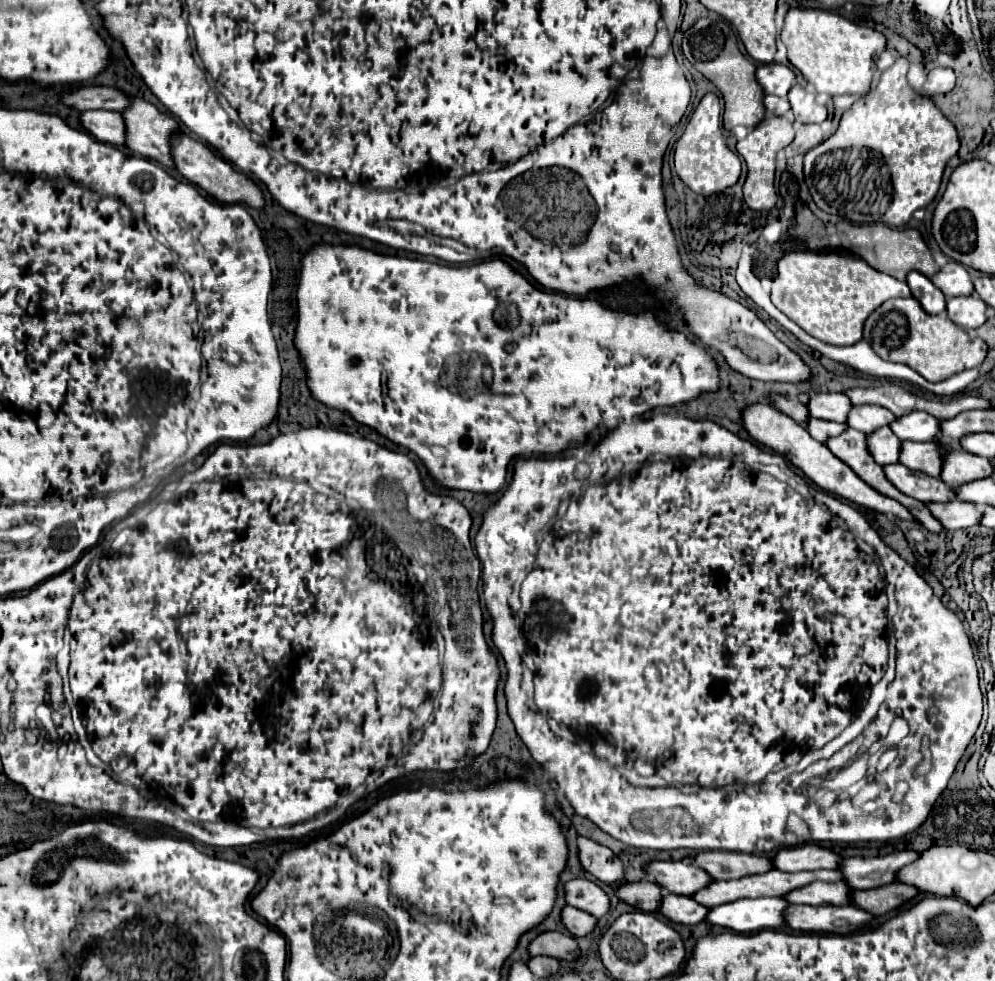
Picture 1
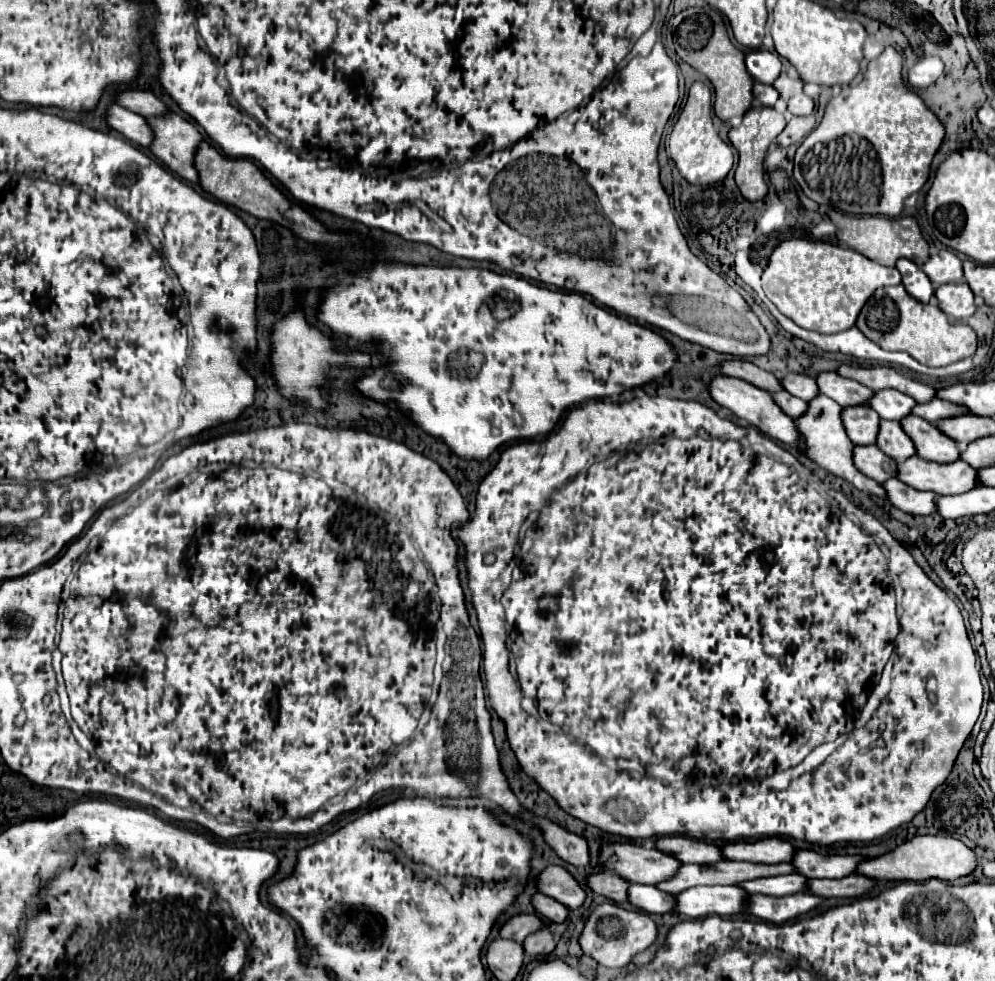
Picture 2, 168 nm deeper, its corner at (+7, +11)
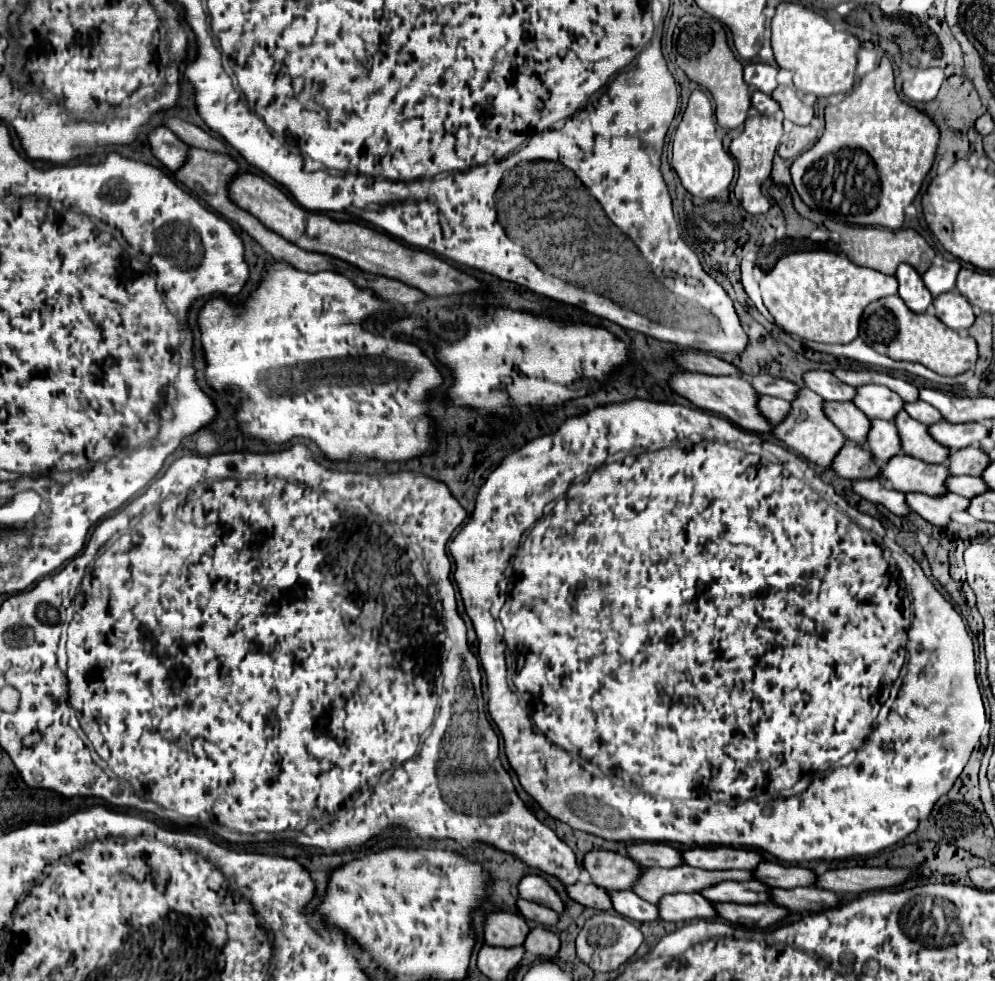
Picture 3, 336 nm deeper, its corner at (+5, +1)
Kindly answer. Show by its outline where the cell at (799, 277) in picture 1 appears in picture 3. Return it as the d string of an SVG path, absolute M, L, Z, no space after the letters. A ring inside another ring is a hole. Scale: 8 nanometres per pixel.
M824 248L784 255L760 281L762 301L774 323L790 335L818 343L848 343L858 337L860 315L868 303L894 295L898 283L892 275L852 265L842 253Z

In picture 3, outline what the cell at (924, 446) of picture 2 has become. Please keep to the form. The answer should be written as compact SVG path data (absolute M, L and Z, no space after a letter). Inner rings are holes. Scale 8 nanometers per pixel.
M900 411L894 419L900 435L900 445L906 455L912 455L916 459L924 459L926 463L946 463L950 449L936 443L928 435L928 427L924 427L920 421L912 419L906 411Z

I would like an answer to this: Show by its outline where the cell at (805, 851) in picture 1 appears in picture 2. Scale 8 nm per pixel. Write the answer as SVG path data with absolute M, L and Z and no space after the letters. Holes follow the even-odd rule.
M766 837L762 841L746 841L746 843L728 843L722 849L726 849L726 859L736 859L736 861L782 863L782 861L792 861L794 859L794 847L782 837Z

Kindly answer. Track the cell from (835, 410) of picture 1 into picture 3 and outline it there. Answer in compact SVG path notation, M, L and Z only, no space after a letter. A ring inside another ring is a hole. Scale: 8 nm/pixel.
M766 373L752 377L752 387L760 395L772 395L772 397L780 397L780 399L786 399L786 401L792 401L792 395L798 391L798 385L794 385L786 379L766 375Z

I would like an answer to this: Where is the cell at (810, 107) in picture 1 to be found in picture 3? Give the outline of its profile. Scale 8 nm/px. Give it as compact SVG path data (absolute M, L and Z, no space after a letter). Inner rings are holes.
M778 85L772 91L772 99L778 101L786 119L790 119L796 125L810 125L810 121L814 117L814 111L812 111L812 107L802 103L800 95L794 89L790 89L786 85Z

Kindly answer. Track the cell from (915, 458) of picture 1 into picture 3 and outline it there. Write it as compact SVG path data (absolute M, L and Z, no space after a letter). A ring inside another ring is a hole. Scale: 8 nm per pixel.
M872 419L870 431L868 431L868 447L872 449L872 455L880 467L888 463L890 455L900 453L900 437L896 431L896 425L892 421Z

